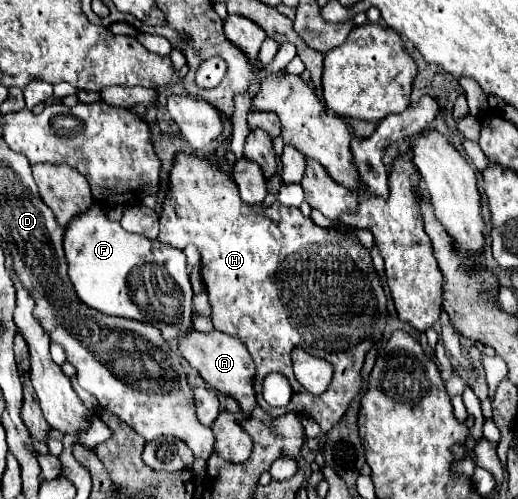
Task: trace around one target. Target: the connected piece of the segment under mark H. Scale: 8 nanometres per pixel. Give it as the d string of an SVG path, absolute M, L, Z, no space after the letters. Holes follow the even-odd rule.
M183 152L175 156L175 164L169 174L169 194L163 202L159 226L161 242L169 242L180 250L186 247L186 242L193 242L199 248L201 276L213 306L211 320L215 330L237 336L247 346L257 366L253 388L259 408L275 418L287 412L313 418L319 422L323 432L329 432L343 418L349 402L359 394L363 386L361 370L365 364L365 354L383 336L387 322L387 298L379 274L373 268L369 250L363 248L351 234L343 234L337 228L319 228L311 218L303 216L299 208L283 206L279 202L273 202L269 208L245 204L229 174L207 160ZM295 348L303 348L305 352L323 358L333 366L333 380L323 394L311 396L297 380L293 380L291 352ZM271 372L285 374L293 386L291 402L283 408L273 408L263 400L263 380Z

